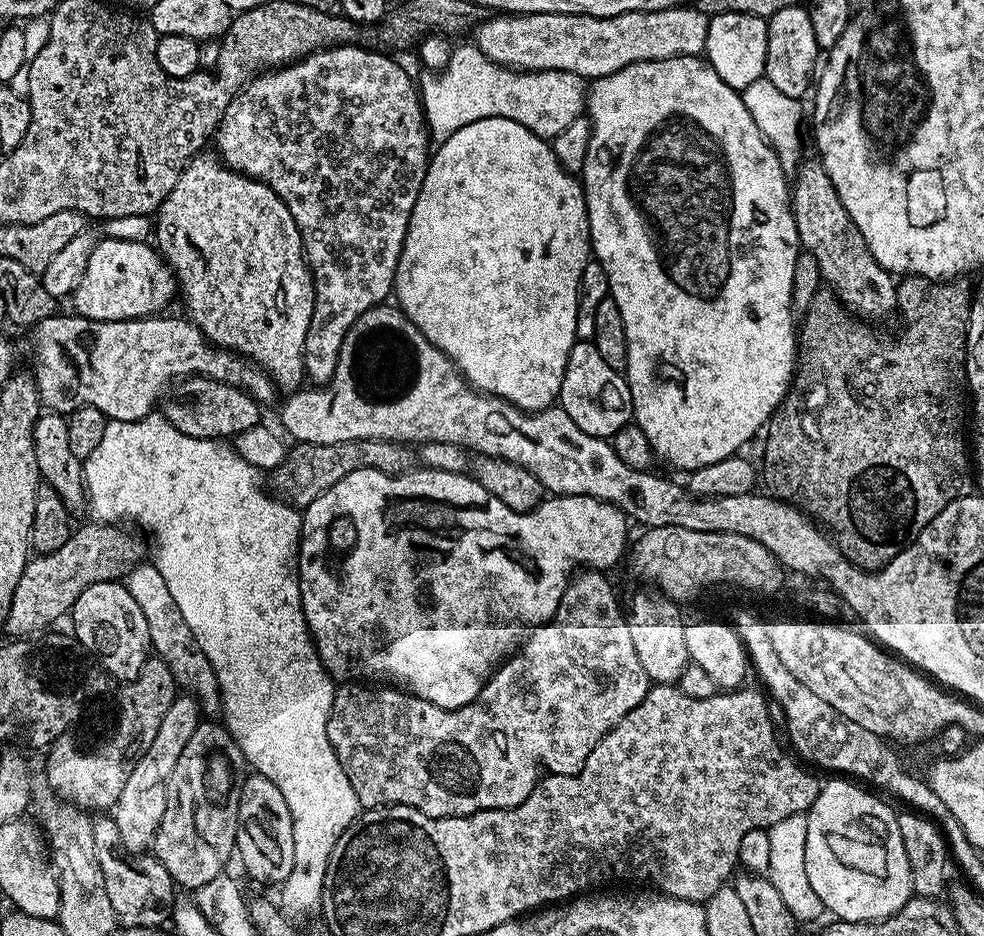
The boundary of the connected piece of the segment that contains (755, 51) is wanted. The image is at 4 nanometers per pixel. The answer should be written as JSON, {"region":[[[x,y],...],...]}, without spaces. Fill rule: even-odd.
{"region":[[[720,14],[708,21],[704,56],[716,74],[732,89],[743,92],[746,86],[765,77],[769,54],[768,24],[765,17],[748,14]]]}

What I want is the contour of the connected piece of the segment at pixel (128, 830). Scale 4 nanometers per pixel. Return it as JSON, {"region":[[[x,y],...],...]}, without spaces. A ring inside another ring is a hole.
{"region":[[[187,694],[177,695],[170,710],[166,710],[166,718],[162,718],[162,726],[158,726],[158,734],[154,734],[154,742],[133,763],[114,809],[114,819],[125,852],[147,853],[155,841],[162,814],[166,814],[168,779],[170,774],[174,774],[174,765],[178,762],[178,754],[182,754],[182,746],[190,742],[190,734],[194,734],[200,723],[202,713],[199,704]]]}

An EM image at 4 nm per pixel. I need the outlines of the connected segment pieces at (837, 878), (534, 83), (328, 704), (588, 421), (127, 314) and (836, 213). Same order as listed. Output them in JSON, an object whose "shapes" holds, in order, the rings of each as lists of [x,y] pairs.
{"shapes":[[[[832,778],[829,784],[825,783],[821,787],[818,798],[806,813],[806,878],[810,878],[814,894],[822,898],[825,909],[829,913],[833,912],[832,916],[837,920],[886,920],[902,910],[902,906],[914,896],[906,846],[902,846],[902,834],[898,834],[897,813],[867,790],[867,787],[851,779]]],[[[468,42],[461,46],[453,47],[450,62],[440,69],[438,74],[424,74],[418,80],[418,91],[424,106],[424,119],[426,127],[433,141],[439,142],[450,138],[454,130],[462,130],[462,126],[470,126],[478,118],[510,118],[526,130],[534,134],[551,138],[562,134],[574,118],[578,118],[586,108],[586,80],[585,77],[573,72],[562,70],[546,70],[545,72],[522,72],[514,68],[503,68],[482,54],[475,43]]],[[[153,414],[134,422],[108,420],[106,430],[102,434],[102,442],[98,442],[94,454],[90,454],[88,459],[83,461],[83,465],[86,504],[89,509],[92,507],[92,512],[96,515],[93,517],[105,524],[124,522],[120,520],[137,520],[152,535],[153,542],[157,544],[155,566],[162,574],[162,578],[166,578],[166,586],[170,589],[174,602],[178,602],[178,610],[182,610],[182,618],[186,618],[186,626],[190,626],[190,634],[194,634],[202,654],[210,658],[210,666],[216,671],[224,727],[234,738],[237,748],[242,750],[245,761],[251,767],[253,764],[256,767],[253,769],[259,775],[270,778],[270,782],[274,782],[274,786],[282,790],[282,798],[286,798],[286,806],[290,806],[290,818],[294,826],[294,866],[280,886],[280,896],[288,903],[289,913],[312,912],[315,908],[317,911],[324,899],[325,872],[328,869],[330,854],[340,835],[356,821],[362,809],[358,802],[358,794],[354,794],[354,786],[350,786],[350,778],[346,778],[346,770],[342,770],[342,762],[338,762],[330,746],[330,738],[326,734],[328,715],[332,713],[336,688],[332,677],[320,661],[320,655],[316,653],[316,646],[312,643],[312,633],[308,630],[308,623],[300,605],[298,549],[302,523],[301,509],[288,504],[271,491],[263,492],[260,489],[262,472],[251,465],[246,458],[240,457],[231,443],[190,438],[190,434],[182,434],[182,430],[175,428],[162,414]]],[[[578,342],[570,350],[562,386],[558,397],[559,407],[574,418],[578,430],[601,438],[610,438],[622,426],[633,423],[632,395],[627,379],[621,373],[610,370],[602,359],[602,354],[590,342]]],[[[100,238],[70,303],[79,315],[91,320],[138,320],[163,313],[177,296],[176,273],[151,243]]],[[[804,158],[797,164],[790,199],[801,249],[814,254],[821,281],[836,293],[845,308],[857,318],[876,322],[872,320],[880,320],[891,312],[893,315],[897,311],[897,281],[893,273],[878,266],[870,254],[858,226],[854,226],[850,214],[846,214],[842,200],[838,198],[838,192],[834,190],[834,184],[830,182],[818,158]]]]}

